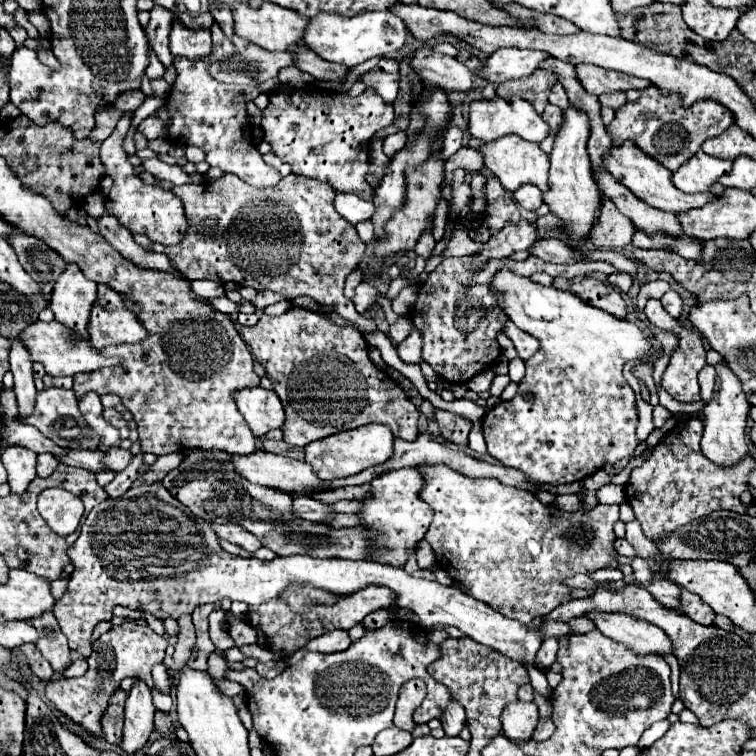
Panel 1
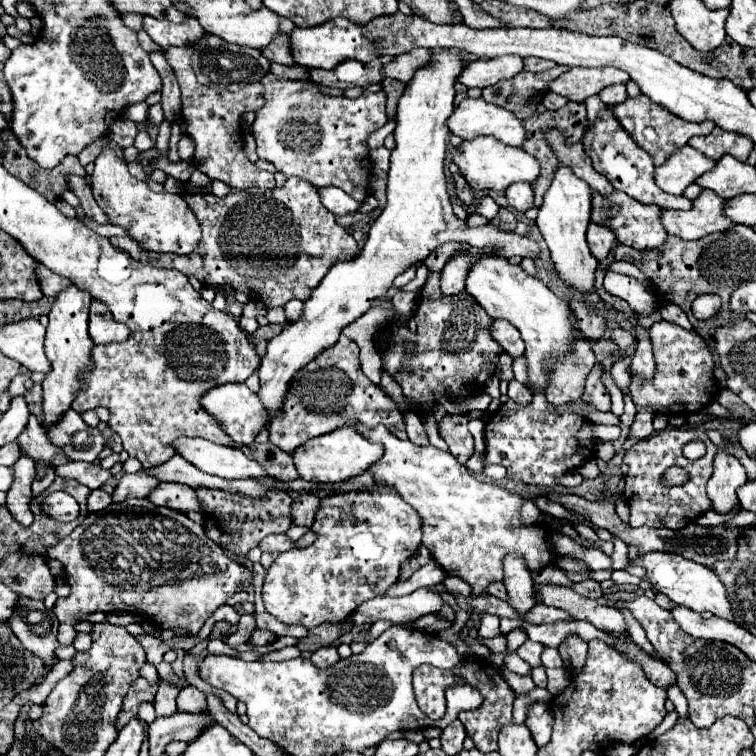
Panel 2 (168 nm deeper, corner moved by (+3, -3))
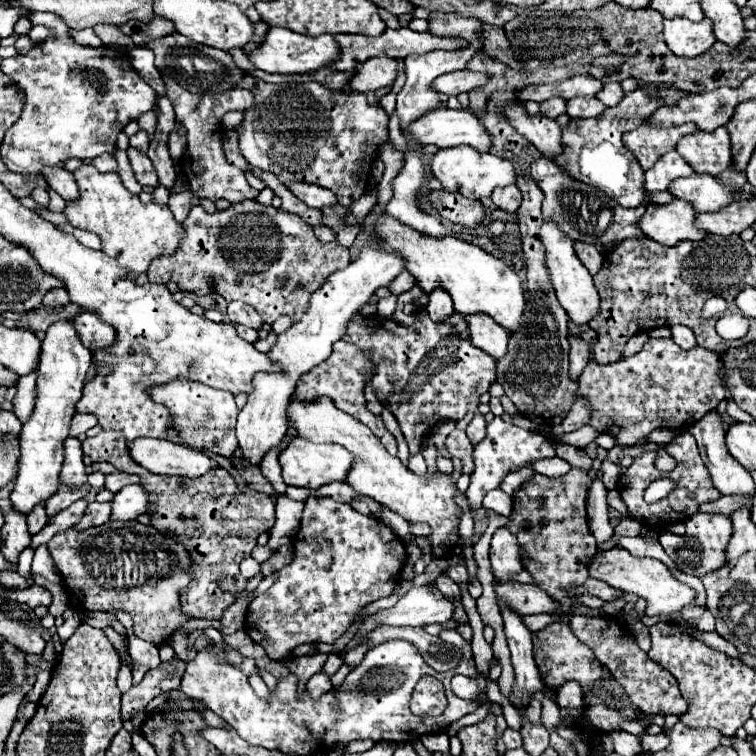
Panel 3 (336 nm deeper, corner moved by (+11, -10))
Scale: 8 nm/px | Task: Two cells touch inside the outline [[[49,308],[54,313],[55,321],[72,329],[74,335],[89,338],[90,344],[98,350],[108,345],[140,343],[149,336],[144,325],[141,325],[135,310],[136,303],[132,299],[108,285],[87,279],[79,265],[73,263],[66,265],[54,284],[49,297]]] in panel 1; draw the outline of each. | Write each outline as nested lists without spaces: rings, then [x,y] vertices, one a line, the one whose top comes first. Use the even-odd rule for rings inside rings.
[[[68,263],[52,288],[49,308],[55,321],[73,330],[74,335],[87,337],[87,325],[97,298],[97,283],[87,279],[79,265]]]
[[[97,284],[97,298],[93,304],[87,325],[90,344],[95,349],[102,350],[108,345],[135,344],[148,338],[149,333],[144,325],[141,325],[135,308],[137,308],[136,303],[128,296],[118,293],[109,288],[108,285]]]

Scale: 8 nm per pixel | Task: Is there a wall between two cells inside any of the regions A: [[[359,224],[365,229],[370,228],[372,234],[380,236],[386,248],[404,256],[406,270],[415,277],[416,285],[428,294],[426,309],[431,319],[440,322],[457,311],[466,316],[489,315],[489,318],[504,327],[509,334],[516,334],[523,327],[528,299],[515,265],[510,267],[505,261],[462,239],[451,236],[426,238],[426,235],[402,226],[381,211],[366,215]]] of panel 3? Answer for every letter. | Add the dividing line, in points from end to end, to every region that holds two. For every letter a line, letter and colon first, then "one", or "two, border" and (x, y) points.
A: two, border (427, 293), (436, 286), (442, 287), (451, 297), (454, 310)

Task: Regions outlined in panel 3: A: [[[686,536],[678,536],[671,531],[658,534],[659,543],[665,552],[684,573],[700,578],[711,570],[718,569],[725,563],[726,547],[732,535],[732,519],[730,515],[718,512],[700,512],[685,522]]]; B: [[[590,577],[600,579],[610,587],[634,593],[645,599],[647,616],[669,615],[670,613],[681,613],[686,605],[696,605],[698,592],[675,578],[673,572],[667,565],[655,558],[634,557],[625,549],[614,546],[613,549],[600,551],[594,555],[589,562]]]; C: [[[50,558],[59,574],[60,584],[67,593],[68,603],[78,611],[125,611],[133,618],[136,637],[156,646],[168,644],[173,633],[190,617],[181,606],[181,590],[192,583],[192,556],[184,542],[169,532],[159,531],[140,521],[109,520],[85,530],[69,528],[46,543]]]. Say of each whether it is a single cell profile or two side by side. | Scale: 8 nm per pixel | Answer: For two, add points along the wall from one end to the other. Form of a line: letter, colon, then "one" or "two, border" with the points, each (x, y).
A: one
B: one
C: one

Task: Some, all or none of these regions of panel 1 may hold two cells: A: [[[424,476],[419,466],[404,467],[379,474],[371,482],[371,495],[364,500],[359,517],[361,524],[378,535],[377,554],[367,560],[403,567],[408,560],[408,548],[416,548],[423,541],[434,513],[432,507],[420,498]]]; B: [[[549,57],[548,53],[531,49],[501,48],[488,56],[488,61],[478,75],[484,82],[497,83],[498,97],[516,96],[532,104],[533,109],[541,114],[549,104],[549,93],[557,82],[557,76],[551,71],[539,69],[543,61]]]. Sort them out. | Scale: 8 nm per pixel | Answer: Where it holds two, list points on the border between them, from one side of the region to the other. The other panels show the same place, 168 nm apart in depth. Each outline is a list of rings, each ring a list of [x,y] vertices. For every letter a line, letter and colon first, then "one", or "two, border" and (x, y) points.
A: one
B: two, border (538, 69), (527, 76), (505, 80), (498, 84)

